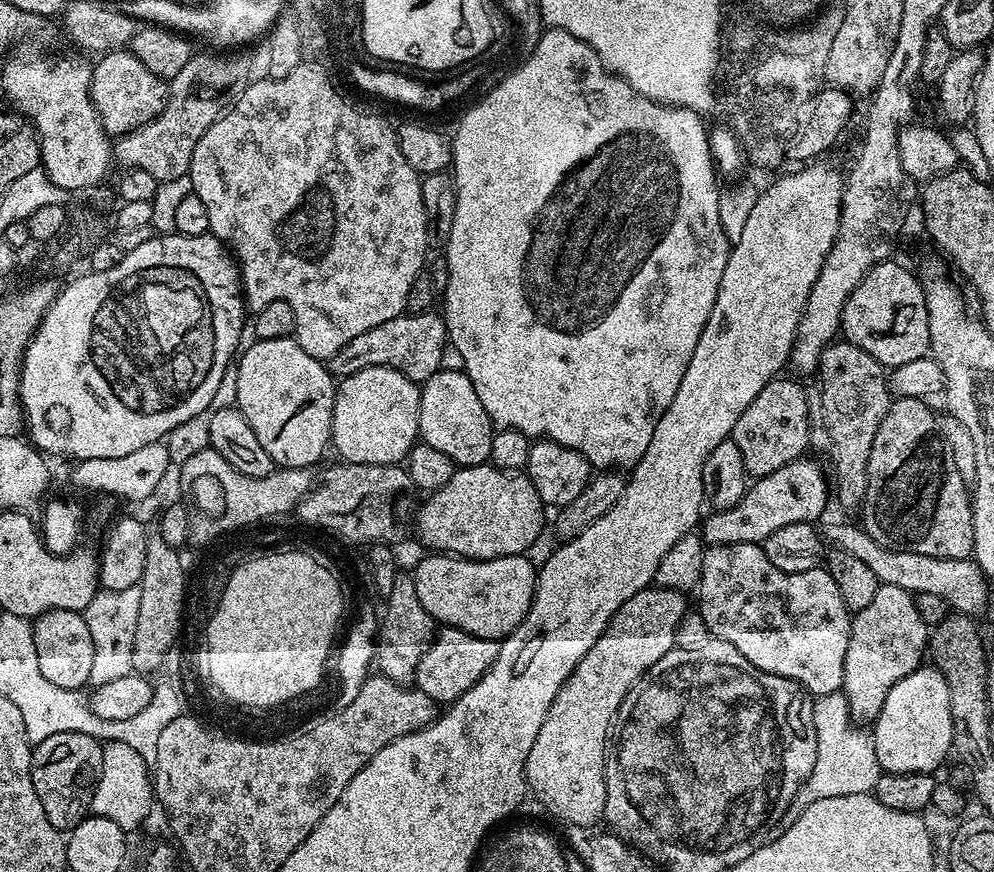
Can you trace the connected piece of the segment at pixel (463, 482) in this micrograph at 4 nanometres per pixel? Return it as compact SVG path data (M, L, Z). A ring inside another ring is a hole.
M491 462L475 464L469 468L457 467L456 472L450 478L450 482L446 482L446 486L442 486L437 492L431 493L425 500L428 501L415 509L415 515L420 519L421 532L424 534L424 537L421 539L422 544L436 554L463 556L465 560L493 560L503 556L523 556L529 551L527 548L544 532L544 512L546 513L546 506L542 502L542 498L538 498L538 490L534 490L534 482L530 482L530 478L523 471L497 468Z

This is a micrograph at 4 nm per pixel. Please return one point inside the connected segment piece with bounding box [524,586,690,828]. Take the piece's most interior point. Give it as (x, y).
(565, 771)

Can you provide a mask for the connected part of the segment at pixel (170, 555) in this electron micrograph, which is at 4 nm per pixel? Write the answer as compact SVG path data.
M159 534L149 535L146 542L146 566L140 579L141 602L138 605L138 620L134 631L132 668L148 674L162 662L166 653L177 647L180 624L185 623L184 584L185 561L177 549L166 546Z

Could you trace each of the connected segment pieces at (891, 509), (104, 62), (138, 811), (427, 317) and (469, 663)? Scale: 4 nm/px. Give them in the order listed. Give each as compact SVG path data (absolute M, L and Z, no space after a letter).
M906 398L893 399L888 405L886 418L874 434L874 446L870 446L868 481L864 491L862 527L878 546L909 552L926 554L930 558L958 558L967 560L973 555L974 522L972 521L972 502L969 485L958 474L954 458L942 454L942 437L938 427L937 413L928 409L923 400Z
M132 51L106 52L97 60L100 61L92 64L92 81L88 92L109 137L125 136L162 114L162 106L166 106L168 97L168 85L162 78L150 74L150 70L138 62Z
M109 741L104 744L102 774L91 798L89 811L98 817L106 817L122 827L125 832L136 829L154 806L154 786L149 765L135 753L132 746Z
M429 310L390 318L390 322L382 322L382 326L374 326L374 330L358 334L358 338L346 342L346 346L342 346L342 350L338 350L338 354L327 361L328 371L333 377L343 378L358 370L382 366L398 370L398 374L417 382L429 380L435 372L440 371L442 354L449 347L444 317L437 313L435 316L434 313Z
M441 627L431 646L422 654L418 662L418 670L414 677L415 687L422 690L437 705L447 706L457 700L470 686L474 686L484 677L486 670L494 666L494 658L498 658L499 640L478 638L474 634L466 634L457 628Z

